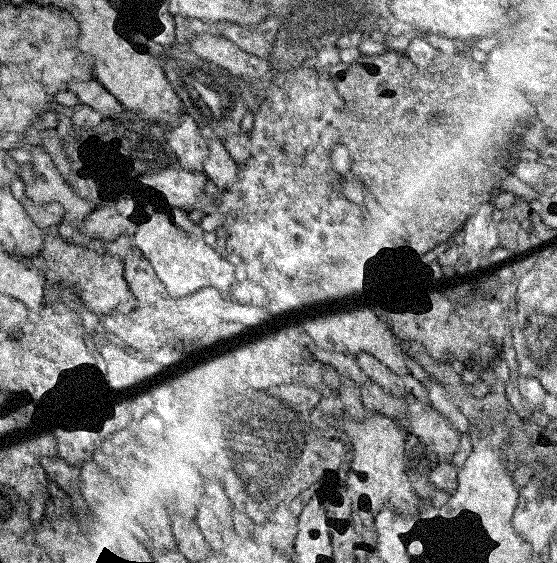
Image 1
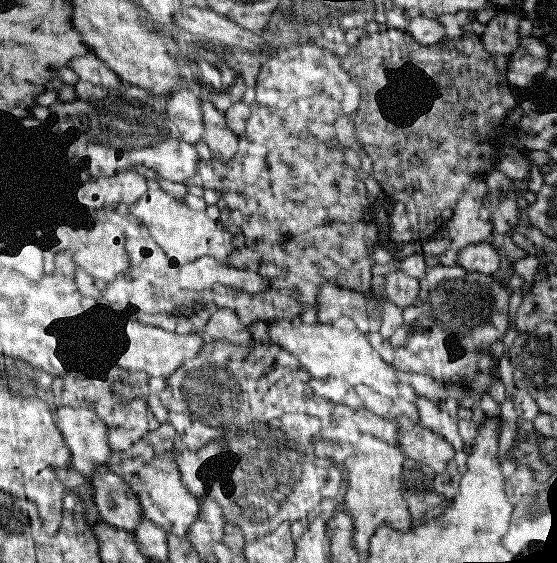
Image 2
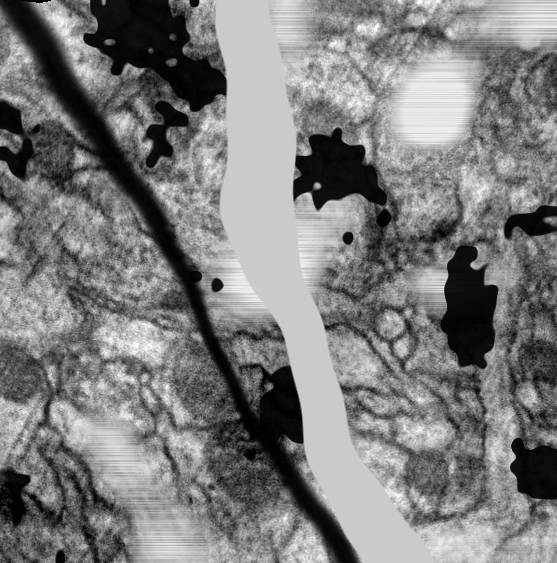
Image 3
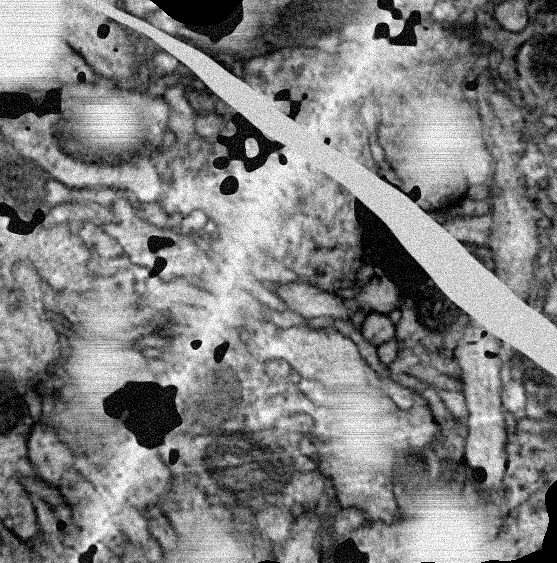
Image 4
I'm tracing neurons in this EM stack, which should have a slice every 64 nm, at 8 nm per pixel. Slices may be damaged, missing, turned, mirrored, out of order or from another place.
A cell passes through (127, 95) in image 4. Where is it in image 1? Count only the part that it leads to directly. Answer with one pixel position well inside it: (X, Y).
(191, 148)

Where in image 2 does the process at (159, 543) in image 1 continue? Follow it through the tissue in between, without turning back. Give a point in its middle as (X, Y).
(152, 543)

